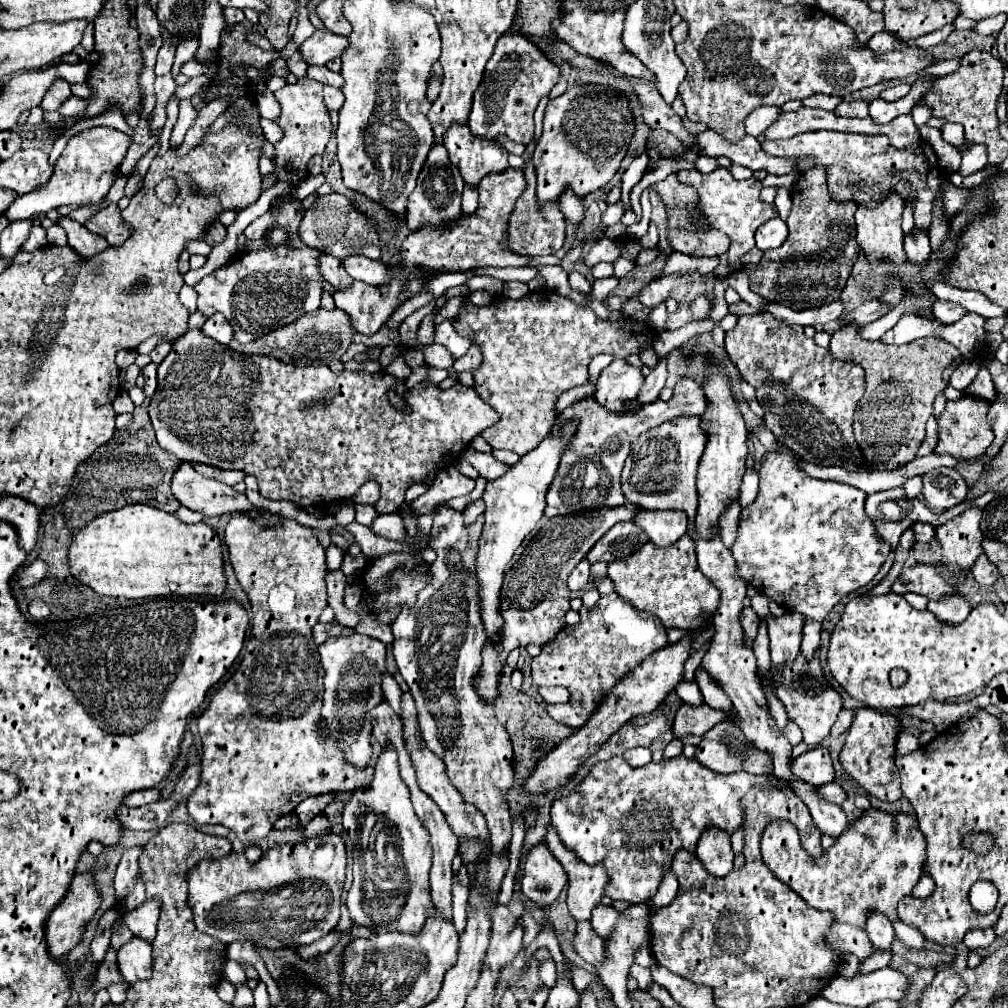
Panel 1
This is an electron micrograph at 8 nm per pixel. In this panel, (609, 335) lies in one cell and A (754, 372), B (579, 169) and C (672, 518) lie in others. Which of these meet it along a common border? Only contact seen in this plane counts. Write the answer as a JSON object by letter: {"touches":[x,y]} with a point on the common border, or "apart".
{"A":"apart","B":"apart","C":"apart"}

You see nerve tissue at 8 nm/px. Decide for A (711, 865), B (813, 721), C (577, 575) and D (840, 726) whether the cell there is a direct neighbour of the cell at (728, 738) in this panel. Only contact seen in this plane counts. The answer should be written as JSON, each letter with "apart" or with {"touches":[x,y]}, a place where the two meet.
{"A":"apart","B":"apart","C":"apart","D":"apart"}

